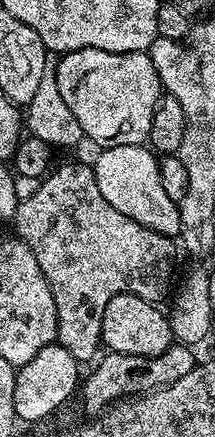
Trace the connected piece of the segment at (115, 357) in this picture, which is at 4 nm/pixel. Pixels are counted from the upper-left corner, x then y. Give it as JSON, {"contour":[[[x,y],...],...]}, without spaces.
{"contour":[[[177,342],[171,343],[170,348],[164,350],[164,354],[155,356],[136,356],[107,351],[106,357],[103,355],[93,365],[95,368],[91,370],[90,377],[87,380],[85,377],[81,381],[80,397],[82,396],[82,408],[87,412],[85,415],[93,418],[116,400],[143,396],[146,392],[155,392],[156,389],[168,386],[172,382],[180,382],[180,378],[184,378],[184,374],[188,374],[188,370],[194,368],[196,363],[194,352],[193,347]]]}

